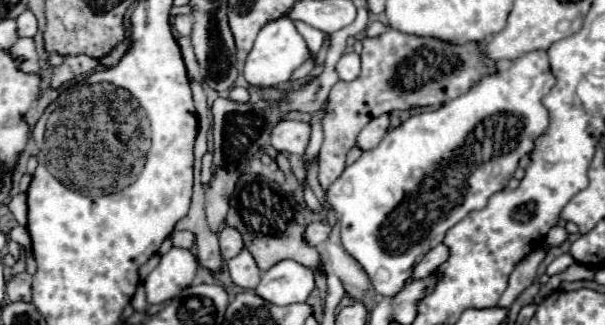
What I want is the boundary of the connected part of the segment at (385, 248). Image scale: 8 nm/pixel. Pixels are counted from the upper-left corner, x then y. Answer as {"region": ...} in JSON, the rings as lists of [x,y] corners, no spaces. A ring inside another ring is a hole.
{"region":[[[527,52],[509,66],[497,66],[493,74],[487,74],[469,92],[437,110],[407,118],[399,128],[387,132],[377,148],[363,152],[357,162],[345,166],[343,174],[327,190],[327,202],[337,214],[343,248],[363,266],[379,294],[397,294],[411,276],[413,266],[443,240],[451,226],[469,212],[483,208],[495,192],[507,186],[519,160],[533,150],[535,140],[549,126],[543,98],[553,84],[555,76],[549,68],[547,52]]]}

